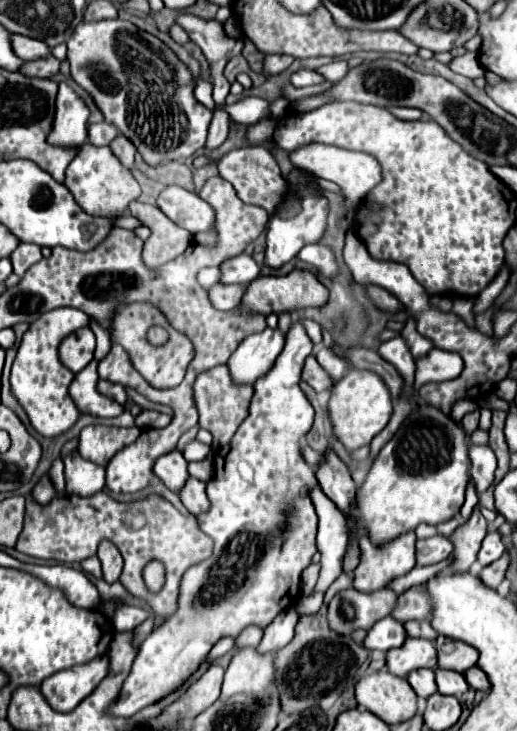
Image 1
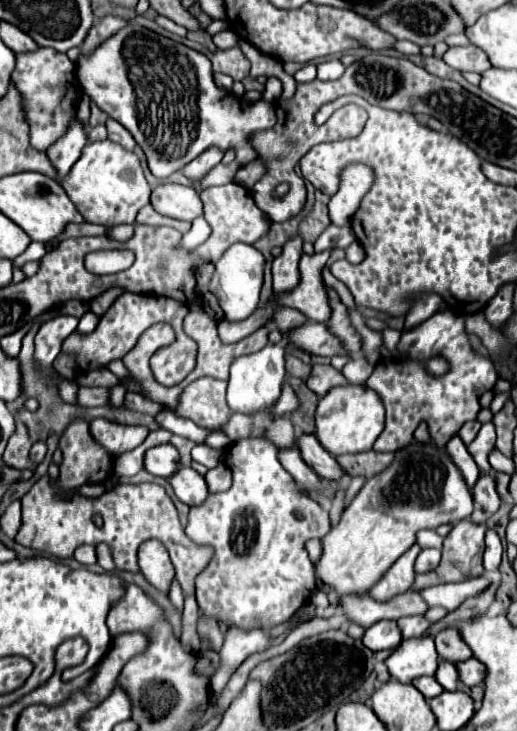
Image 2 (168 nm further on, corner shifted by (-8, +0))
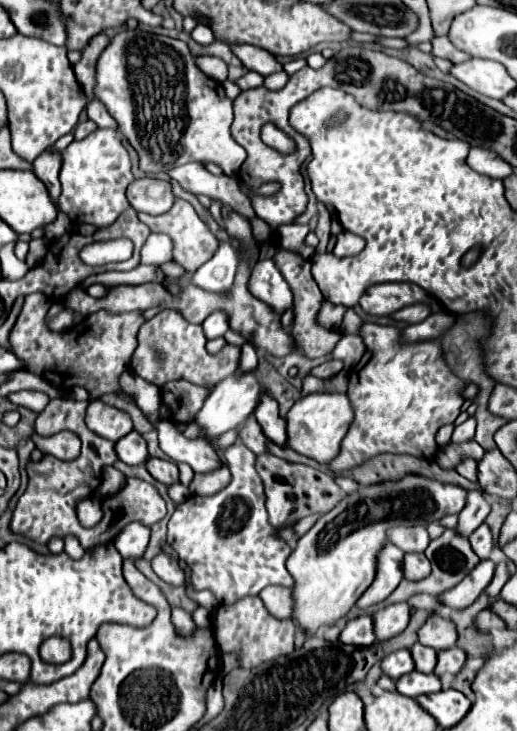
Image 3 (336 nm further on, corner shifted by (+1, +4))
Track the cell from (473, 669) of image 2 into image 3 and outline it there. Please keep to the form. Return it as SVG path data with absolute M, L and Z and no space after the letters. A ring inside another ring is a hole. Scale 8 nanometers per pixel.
M451 647L449 651L439 651L437 653L437 671L435 675L445 675L445 673L451 673L451 675L457 675L463 665L467 661L467 655L463 649L459 647Z

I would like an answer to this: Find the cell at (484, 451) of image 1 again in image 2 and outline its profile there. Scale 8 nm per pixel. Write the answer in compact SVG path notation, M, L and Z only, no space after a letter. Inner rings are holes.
M482 475L474 489L472 489L472 495L474 495L474 501L482 505L482 511L486 515L492 515L498 511L498 505L500 505L500 497L496 493L496 483L494 483L494 477L492 475Z

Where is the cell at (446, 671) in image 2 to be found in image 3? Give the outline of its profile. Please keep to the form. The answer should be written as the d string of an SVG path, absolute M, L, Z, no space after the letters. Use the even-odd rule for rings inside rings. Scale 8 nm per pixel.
M415 643L411 647L413 651L413 661L415 661L415 669L421 673L433 673L435 665L437 665L437 653L421 643Z

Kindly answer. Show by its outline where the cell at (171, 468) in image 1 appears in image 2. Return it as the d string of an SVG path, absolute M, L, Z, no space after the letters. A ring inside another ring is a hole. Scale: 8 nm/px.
M170 443L152 447L144 455L144 469L158 477L172 477L178 471L178 451Z

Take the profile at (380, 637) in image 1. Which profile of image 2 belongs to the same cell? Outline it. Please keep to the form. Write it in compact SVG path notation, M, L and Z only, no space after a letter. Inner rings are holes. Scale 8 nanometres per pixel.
M378 621L372 627L366 629L362 635L362 643L372 649L372 651L382 651L382 649L394 649L402 641L400 629L396 621Z

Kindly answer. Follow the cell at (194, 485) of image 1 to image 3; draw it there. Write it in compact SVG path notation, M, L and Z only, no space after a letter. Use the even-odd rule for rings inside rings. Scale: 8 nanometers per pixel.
M151 457L145 467L147 467L147 471L149 471L157 481L165 483L167 487L179 483L179 469L177 469L177 465L171 463L171 461L163 461L163 459Z

